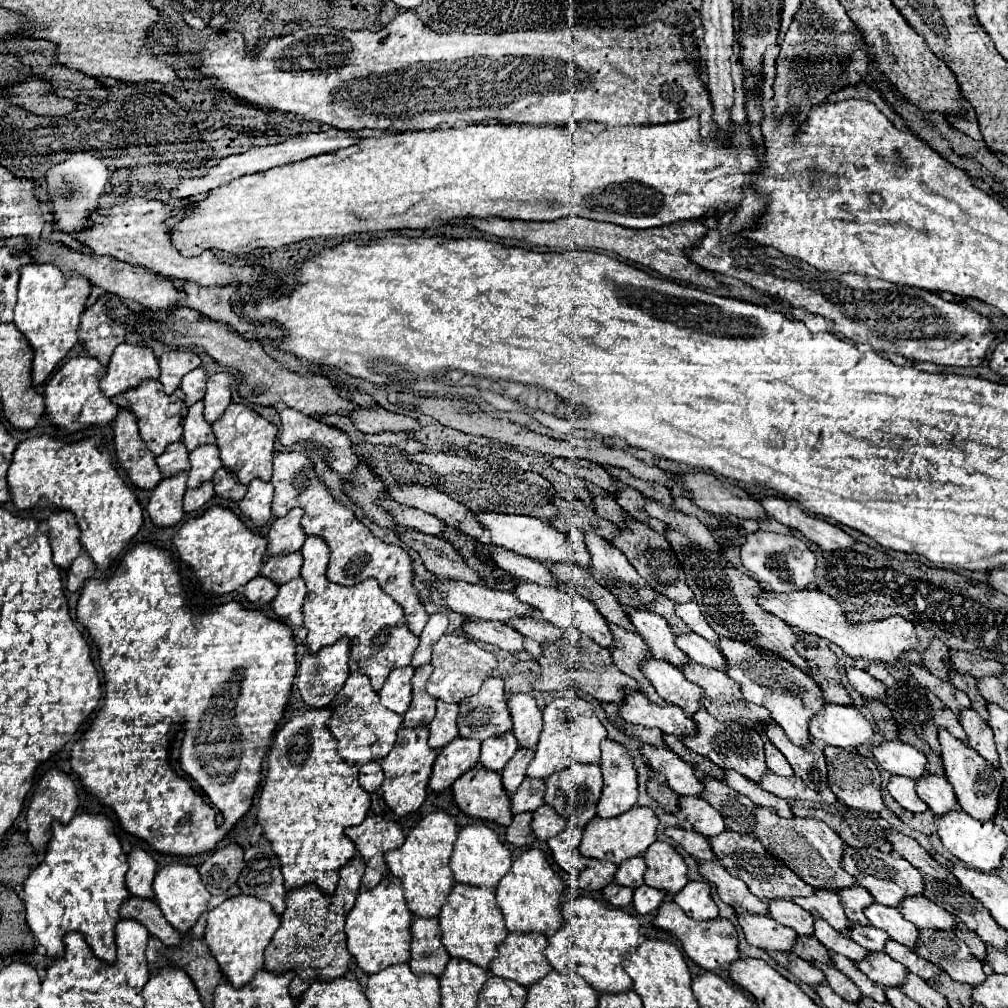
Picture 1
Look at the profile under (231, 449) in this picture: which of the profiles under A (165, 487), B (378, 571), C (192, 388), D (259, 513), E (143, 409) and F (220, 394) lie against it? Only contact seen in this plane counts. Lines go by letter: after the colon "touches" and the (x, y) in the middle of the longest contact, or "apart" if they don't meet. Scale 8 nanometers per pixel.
A: apart
B: touches (272, 466)
C: apart
D: touches (259, 478)
E: apart
F: touches (223, 413)

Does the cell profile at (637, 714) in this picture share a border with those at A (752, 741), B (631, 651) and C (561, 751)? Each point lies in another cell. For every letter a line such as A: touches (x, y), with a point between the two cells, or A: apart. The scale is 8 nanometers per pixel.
A: touches (696, 729)
B: touches (651, 700)
C: apart

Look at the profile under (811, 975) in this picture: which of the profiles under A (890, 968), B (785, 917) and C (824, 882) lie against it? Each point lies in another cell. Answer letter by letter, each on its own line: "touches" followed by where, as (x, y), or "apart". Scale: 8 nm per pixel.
A: apart
B: apart
C: apart

